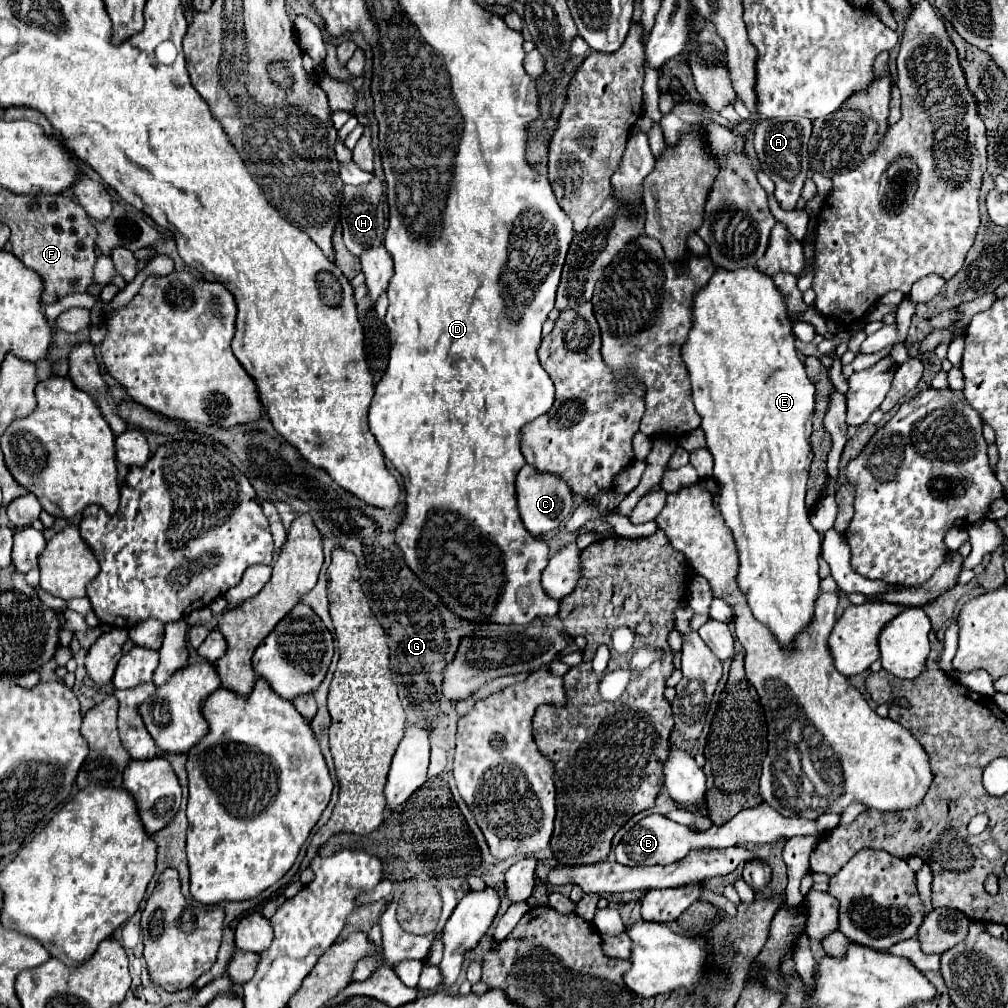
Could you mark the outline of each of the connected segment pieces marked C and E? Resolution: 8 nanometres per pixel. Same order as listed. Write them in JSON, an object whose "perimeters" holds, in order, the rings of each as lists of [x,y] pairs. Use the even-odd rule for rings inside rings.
{"perimeters":[[[[525,464],[517,474],[517,504],[525,528],[533,536],[543,536],[545,532],[551,532],[561,526],[561,522],[571,512],[573,498],[565,482],[559,482],[559,478],[551,478],[549,474],[539,474],[533,466]]],[[[717,270],[711,282],[695,294],[695,306],[693,306],[693,328],[689,332],[687,342],[683,344],[683,362],[689,370],[691,376],[691,386],[693,386],[693,402],[697,412],[701,414],[701,428],[705,430],[707,438],[707,448],[711,450],[715,458],[715,470],[713,478],[721,488],[719,494],[719,508],[721,516],[725,520],[725,526],[731,530],[733,540],[735,540],[735,550],[739,554],[739,570],[737,570],[737,586],[741,594],[745,594],[747,604],[753,612],[753,618],[767,626],[771,634],[775,636],[777,644],[783,650],[791,650],[793,642],[797,640],[799,634],[803,634],[815,616],[815,600],[819,596],[819,552],[821,552],[821,534],[811,526],[809,522],[809,510],[805,504],[805,492],[807,492],[807,476],[809,476],[809,466],[813,460],[813,450],[811,450],[811,418],[813,418],[813,404],[815,404],[815,386],[807,378],[807,372],[797,358],[795,350],[795,336],[791,330],[791,322],[787,320],[787,310],[783,306],[783,296],[775,290],[775,284],[771,278],[763,278],[757,270]]]]}

